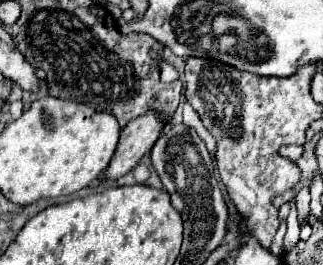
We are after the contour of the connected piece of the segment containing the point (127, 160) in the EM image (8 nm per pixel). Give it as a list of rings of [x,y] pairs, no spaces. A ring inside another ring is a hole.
[[[146,112],[144,116],[132,120],[132,124],[120,132],[116,152],[104,172],[104,178],[118,180],[120,176],[128,174],[140,162],[140,158],[152,150],[162,128],[164,124],[156,120],[156,112]]]

